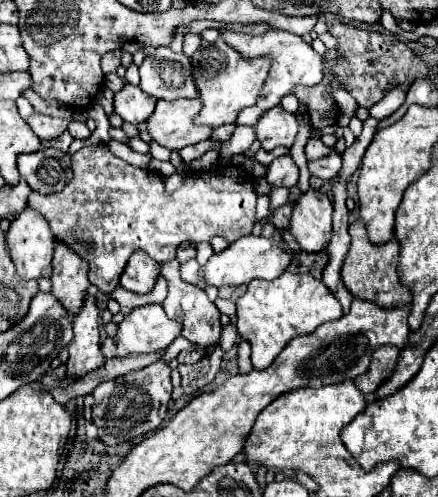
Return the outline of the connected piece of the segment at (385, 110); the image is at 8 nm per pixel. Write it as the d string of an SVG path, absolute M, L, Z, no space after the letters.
M392 89L382 101L378 101L376 105L370 107L370 117L376 117L378 121L390 117L390 115L404 103L404 99L406 99L404 91L400 91L400 89Z

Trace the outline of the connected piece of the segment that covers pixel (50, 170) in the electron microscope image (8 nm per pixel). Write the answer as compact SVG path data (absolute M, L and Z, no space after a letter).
M40 149L18 157L18 171L32 191L42 195L62 191L72 179L70 155L58 149Z

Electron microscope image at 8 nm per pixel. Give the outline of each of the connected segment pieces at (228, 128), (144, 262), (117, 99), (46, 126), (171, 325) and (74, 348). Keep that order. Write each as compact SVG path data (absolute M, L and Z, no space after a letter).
M232 123L232 125L222 125L222 127L216 127L214 131L212 131L212 135L210 135L210 139L212 141L228 141L230 137L232 137L232 131L236 129L236 125Z
M134 253L120 275L120 285L132 293L152 291L156 279L160 277L160 263L152 261L146 253Z
M126 83L122 91L114 95L114 111L128 123L144 123L154 111L156 99L146 95L138 85Z
M34 113L26 119L28 127L36 133L36 137L40 139L56 139L58 135L62 135L66 129L68 129L68 121L66 119L54 119L54 117L48 117L48 115L40 115L40 113Z
M160 305L136 307L118 325L116 357L164 351L180 335L180 329L182 325L168 319Z
M86 297L80 313L72 321L74 339L68 345L70 359L66 361L66 377L84 377L106 361L100 351L100 333L98 333L98 307L94 297Z

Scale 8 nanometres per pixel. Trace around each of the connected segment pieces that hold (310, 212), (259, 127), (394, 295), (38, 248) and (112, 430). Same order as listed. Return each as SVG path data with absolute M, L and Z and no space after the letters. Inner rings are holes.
M308 189L292 207L290 235L308 253L322 251L332 235L332 201L326 193Z
M276 105L268 113L262 113L254 129L256 137L262 143L262 149L272 151L274 147L292 147L298 133L298 121L296 115L286 113L280 105Z
M354 221L350 225L350 237L352 237L352 245L348 251L348 257L344 259L342 265L342 281L346 285L346 289L360 299L372 301L376 305L380 305L382 309L392 309L392 305L404 305L404 301L410 299L410 291L400 285L398 273L396 273L396 265L398 265L398 257L400 257L400 245L396 239L388 241L386 245L372 245L366 229L360 221Z
M24 209L6 233L6 245L22 279L50 277L54 237L46 219L32 209Z
M164 361L152 363L140 371L134 371L122 379L112 379L100 383L94 391L94 405L92 405L92 423L98 427L98 439L104 445L116 447L118 443L128 443L130 439L142 437L148 431L156 431L168 411L168 401L172 395L170 383L170 369ZM120 381L122 385L116 385Z

